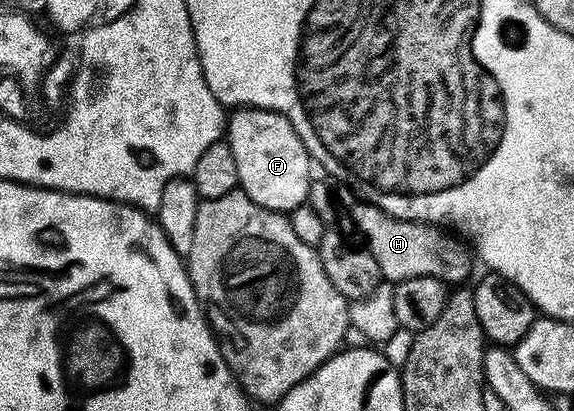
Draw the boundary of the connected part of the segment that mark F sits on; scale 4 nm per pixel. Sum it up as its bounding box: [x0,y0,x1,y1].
[229,106,313,213]

